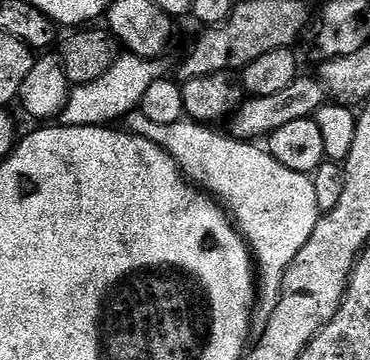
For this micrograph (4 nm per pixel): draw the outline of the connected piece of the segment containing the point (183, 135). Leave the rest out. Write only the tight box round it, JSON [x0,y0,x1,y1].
[57,52,320,323]

